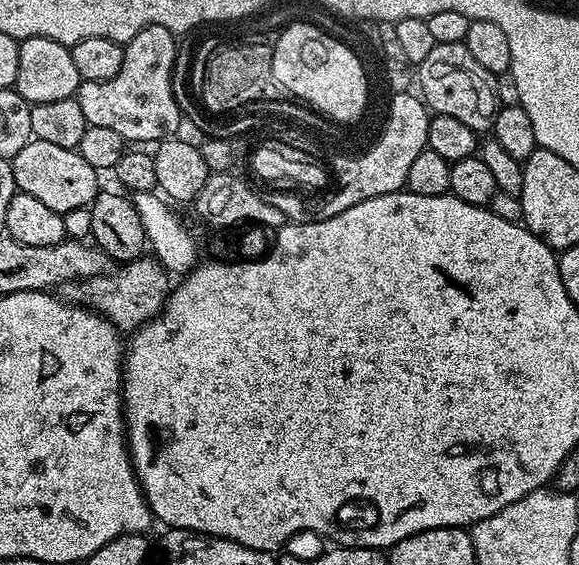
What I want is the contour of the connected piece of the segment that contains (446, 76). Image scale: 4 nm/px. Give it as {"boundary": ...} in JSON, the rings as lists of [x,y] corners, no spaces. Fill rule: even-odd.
{"boundary":[[[436,44],[426,57],[426,62],[418,65],[420,72],[419,95],[435,115],[447,114],[457,122],[470,126],[478,134],[491,129],[496,121],[498,101],[496,99],[496,77],[482,70],[478,61],[462,44]]]}

